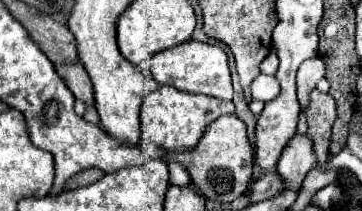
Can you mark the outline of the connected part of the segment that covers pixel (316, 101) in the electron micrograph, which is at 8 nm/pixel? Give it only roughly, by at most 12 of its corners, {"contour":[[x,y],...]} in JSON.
{"contour":[[310,91],[308,137],[318,165],[330,159],[336,103],[328,93]]}

